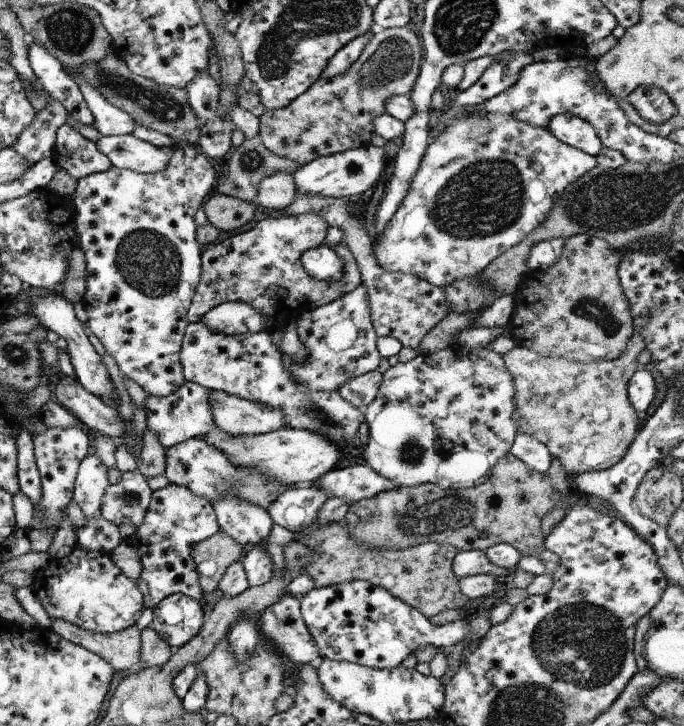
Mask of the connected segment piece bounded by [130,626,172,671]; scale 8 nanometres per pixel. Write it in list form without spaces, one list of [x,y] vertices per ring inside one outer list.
[[[149,626],[141,630],[141,644],[140,660],[130,668],[132,670],[161,667],[170,658],[171,646]]]

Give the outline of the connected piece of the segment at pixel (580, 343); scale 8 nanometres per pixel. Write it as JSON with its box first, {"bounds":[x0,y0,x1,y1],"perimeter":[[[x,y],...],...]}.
{"bounds":[507,234,635,363],"perimeter":[[[587,234],[572,235],[568,237],[563,246],[563,251],[558,257],[555,263],[548,268],[538,268],[536,270],[526,272],[521,278],[521,282],[518,286],[518,291],[514,294],[514,312],[512,313],[511,320],[507,326],[508,330],[513,336],[514,342],[518,347],[526,347],[535,353],[538,353],[541,357],[564,357],[565,359],[579,362],[579,363],[591,363],[594,361],[607,360],[613,361],[618,359],[619,356],[627,349],[628,343],[633,337],[635,328],[633,327],[633,316],[630,314],[630,303],[624,296],[623,288],[619,277],[619,262],[622,256],[620,250],[608,244],[604,239],[600,237],[596,238],[588,236]]]}

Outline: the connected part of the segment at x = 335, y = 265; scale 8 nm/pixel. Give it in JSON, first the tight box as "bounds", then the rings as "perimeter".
{"bounds":[301,244,345,282],"perimeter":[[[324,244],[303,252],[301,261],[311,277],[330,282],[340,280],[343,276],[345,264],[337,254],[338,249],[332,249]]]}

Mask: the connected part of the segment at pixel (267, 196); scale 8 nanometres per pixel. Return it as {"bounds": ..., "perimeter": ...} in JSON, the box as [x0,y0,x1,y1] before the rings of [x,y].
{"bounds":[253,173,300,210],"perimeter":[[[274,173],[262,180],[253,202],[266,210],[287,209],[300,197],[297,184],[290,173]]]}

